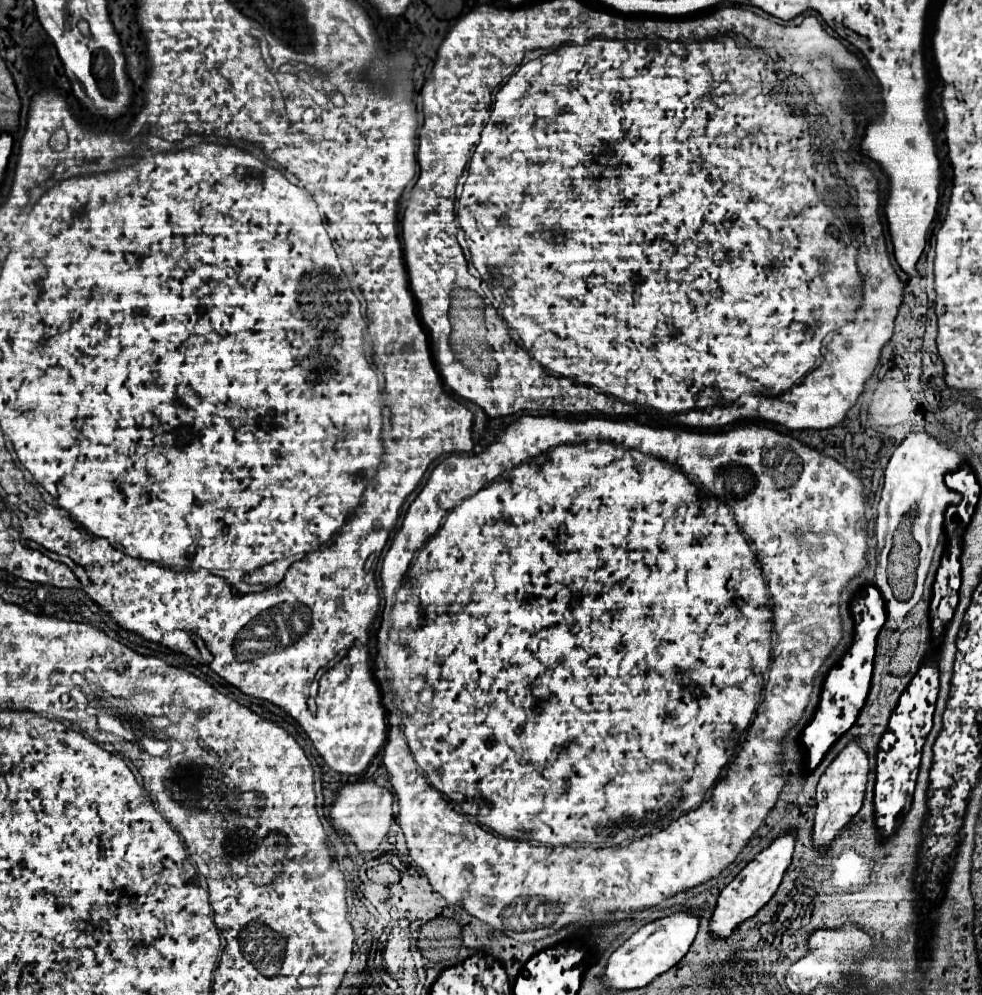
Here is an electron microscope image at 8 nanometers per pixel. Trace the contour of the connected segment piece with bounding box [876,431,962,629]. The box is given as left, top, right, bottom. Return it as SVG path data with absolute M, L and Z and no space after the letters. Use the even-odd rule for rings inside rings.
M912 431L908 433L902 443L894 449L886 473L884 473L884 489L882 489L882 499L878 503L878 517L876 517L876 587L880 589L884 601L886 601L886 611L888 611L888 621L886 621L886 629L894 629L902 623L902 619L906 617L906 613L920 601L922 597L922 585L926 579L926 573L930 569L930 561L932 561L932 553L938 545L938 539L942 535L942 523L944 523L944 511L950 505L950 489L944 485L944 475L948 471L958 469L958 465L962 463L962 455L958 451L954 451L948 443L932 437L926 431ZM906 511L916 511L918 517L914 521L914 529L912 535L916 539L916 543L920 545L920 563L918 563L918 571L916 571L916 587L912 591L912 595L902 601L896 599L896 595L892 593L890 585L888 585L888 577L886 577L886 565L888 565L888 553L892 549L892 535L900 525L900 517L906 515Z

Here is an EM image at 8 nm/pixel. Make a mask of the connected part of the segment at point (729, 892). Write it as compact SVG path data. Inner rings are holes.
M788 829L782 835L778 835L766 849L762 849L720 893L712 921L710 921L710 931L714 937L728 937L736 925L740 925L744 919L752 917L758 913L760 907L764 907L774 891L778 889L784 871L788 869L794 853L794 845L798 839L798 829Z

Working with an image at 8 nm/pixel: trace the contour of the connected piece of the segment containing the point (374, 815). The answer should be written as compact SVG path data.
M376 781L344 783L338 789L336 801L330 807L330 817L334 821L334 827L348 833L360 851L374 851L378 849L380 841L386 837L390 823L394 819L392 803L394 803L394 795L386 787L378 785Z

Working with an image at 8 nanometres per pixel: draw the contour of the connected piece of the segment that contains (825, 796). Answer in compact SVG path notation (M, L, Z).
M854 739L836 755L836 759L828 765L828 769L818 781L814 843L820 847L820 851L824 851L830 845L830 841L842 831L842 827L850 823L854 813L860 811L866 793L866 779L868 779L868 753L860 747L860 739Z

